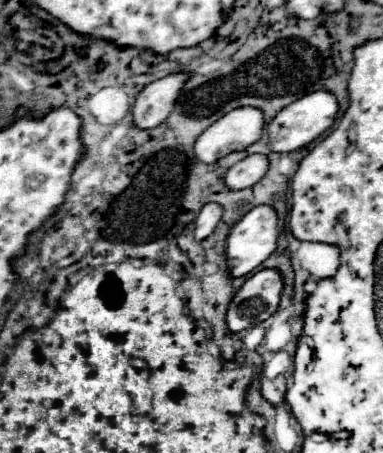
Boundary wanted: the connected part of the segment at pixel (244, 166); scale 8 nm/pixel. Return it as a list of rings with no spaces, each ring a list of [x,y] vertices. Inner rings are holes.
[[[252,154],[240,160],[238,164],[234,164],[226,172],[224,184],[228,190],[242,190],[242,188],[256,184],[266,174],[266,170],[268,170],[268,160],[260,154]]]

